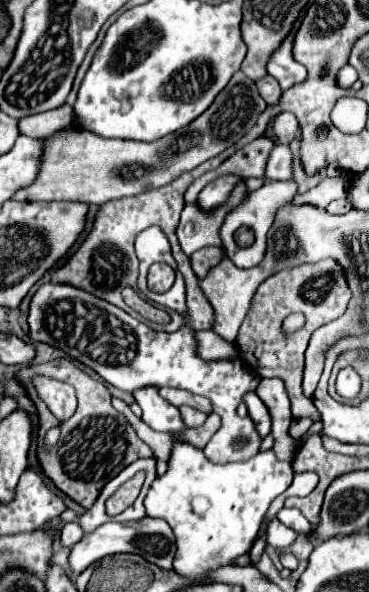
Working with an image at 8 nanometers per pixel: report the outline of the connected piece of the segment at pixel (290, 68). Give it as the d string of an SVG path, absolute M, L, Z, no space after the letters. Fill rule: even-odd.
M289 36L269 56L267 72L279 80L281 88L289 88L289 86L293 86L293 84L297 84L297 82L301 82L305 78L307 70L299 62L293 62L291 46L289 46Z

